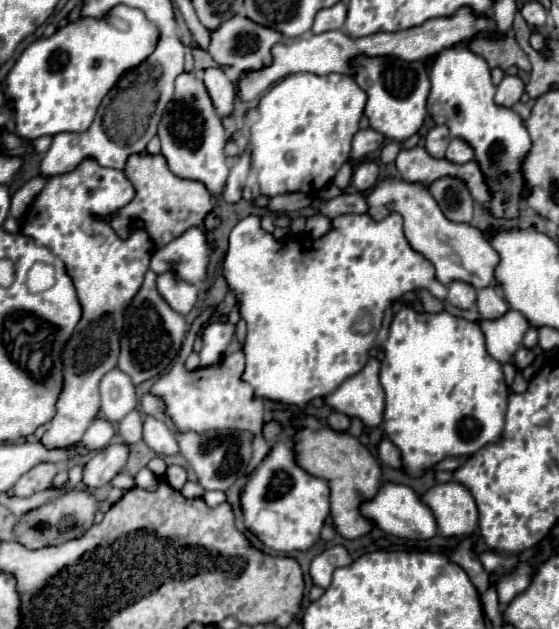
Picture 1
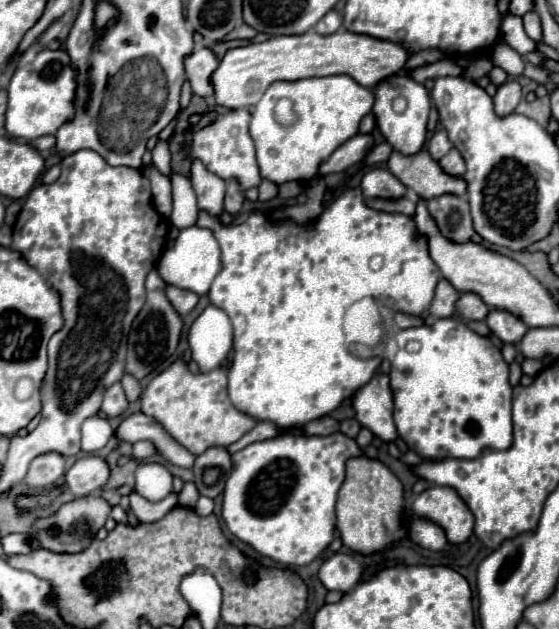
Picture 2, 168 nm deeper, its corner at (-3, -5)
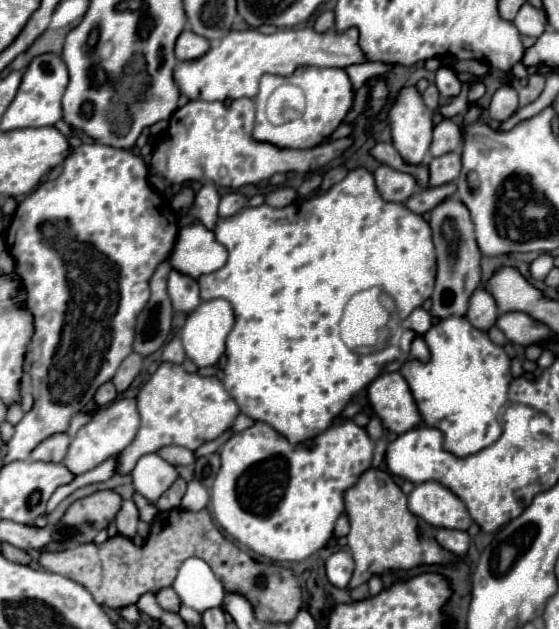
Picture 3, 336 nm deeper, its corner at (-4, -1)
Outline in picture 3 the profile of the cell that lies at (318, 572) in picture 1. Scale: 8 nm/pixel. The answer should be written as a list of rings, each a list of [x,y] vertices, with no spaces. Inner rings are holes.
[[[337,551],[333,553],[327,563],[325,563],[325,569],[327,569],[327,579],[339,587],[339,589],[347,589],[349,585],[349,579],[351,579],[351,573],[353,573],[353,559],[347,551]]]

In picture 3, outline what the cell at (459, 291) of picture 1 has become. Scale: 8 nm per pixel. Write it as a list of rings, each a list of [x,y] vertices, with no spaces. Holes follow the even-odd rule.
[[[479,287],[479,291],[475,291],[475,295],[471,297],[471,307],[467,311],[467,319],[479,331],[487,331],[495,325],[497,317],[499,317],[499,309],[497,309],[495,299],[491,297],[489,291]]]

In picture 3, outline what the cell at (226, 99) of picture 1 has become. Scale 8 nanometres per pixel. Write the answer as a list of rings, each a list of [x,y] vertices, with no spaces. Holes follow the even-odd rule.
[[[185,29],[177,37],[175,55],[177,55],[177,59],[195,59],[195,55],[203,55],[203,51],[207,51],[207,47],[209,47],[207,39],[199,39],[199,35]]]

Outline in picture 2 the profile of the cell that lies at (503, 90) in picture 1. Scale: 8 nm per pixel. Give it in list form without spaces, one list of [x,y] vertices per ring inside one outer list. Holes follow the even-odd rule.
[[[506,81],[498,87],[498,93],[494,95],[494,109],[498,115],[510,115],[514,113],[516,105],[522,99],[522,87],[518,81]]]

